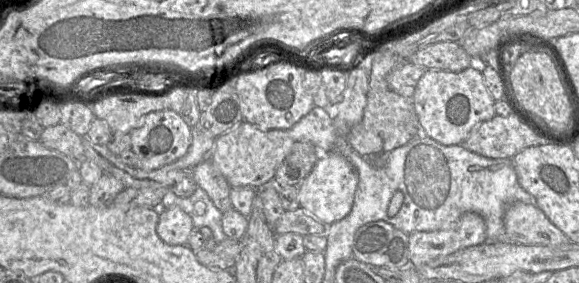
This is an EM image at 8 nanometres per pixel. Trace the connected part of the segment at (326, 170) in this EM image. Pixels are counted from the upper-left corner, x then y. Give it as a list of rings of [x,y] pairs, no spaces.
[[[337,152],[321,153],[311,172],[298,186],[300,208],[321,224],[330,226],[350,213],[357,185],[358,173],[344,156]]]

